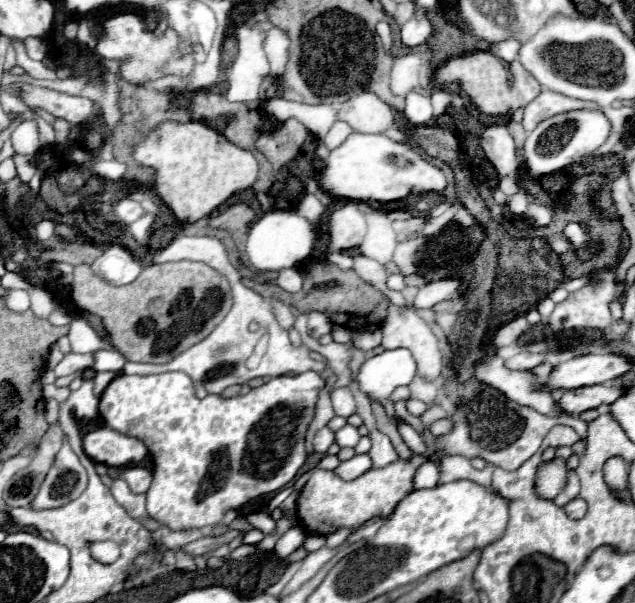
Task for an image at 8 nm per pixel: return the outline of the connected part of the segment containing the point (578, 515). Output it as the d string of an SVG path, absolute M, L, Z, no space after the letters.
M580 497L574 499L574 501L570 501L570 503L564 507L566 515L572 517L572 519L582 519L582 517L586 515L586 509L588 509L588 505L586 505L586 501L580 499Z

